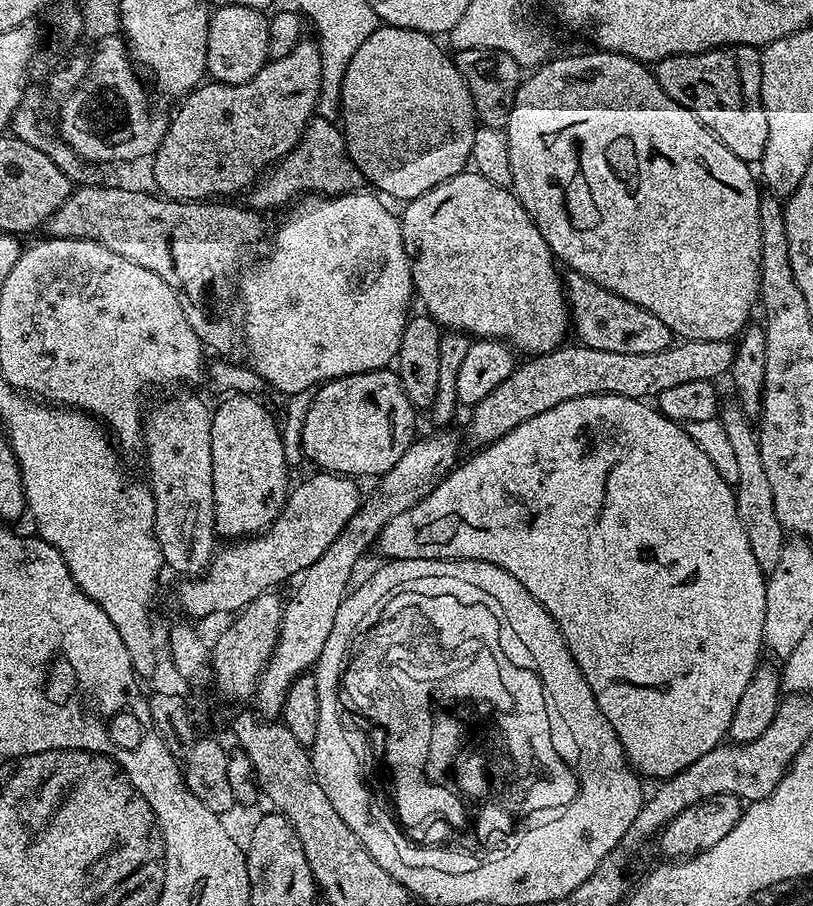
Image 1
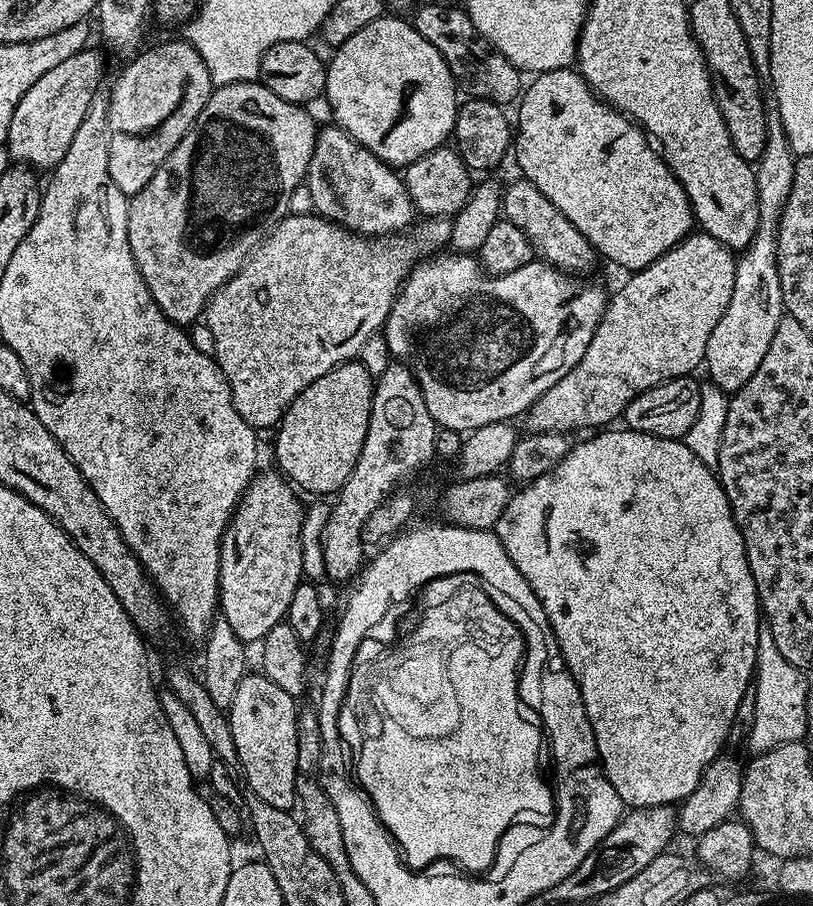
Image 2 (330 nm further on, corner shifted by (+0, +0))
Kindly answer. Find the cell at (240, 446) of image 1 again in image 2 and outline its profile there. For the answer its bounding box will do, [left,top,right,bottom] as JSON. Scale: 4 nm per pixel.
[218,471,304,646]

